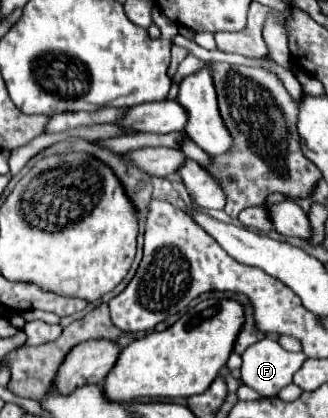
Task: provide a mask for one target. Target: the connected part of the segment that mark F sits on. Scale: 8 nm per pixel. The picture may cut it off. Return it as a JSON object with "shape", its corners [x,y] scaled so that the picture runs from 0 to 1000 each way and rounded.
{"shape":[[[802,809],[741,847],[735,909],[802,952],[838,952],[893,914],[893,895],[930,866],[924,842],[875,842],[845,813]]]}

